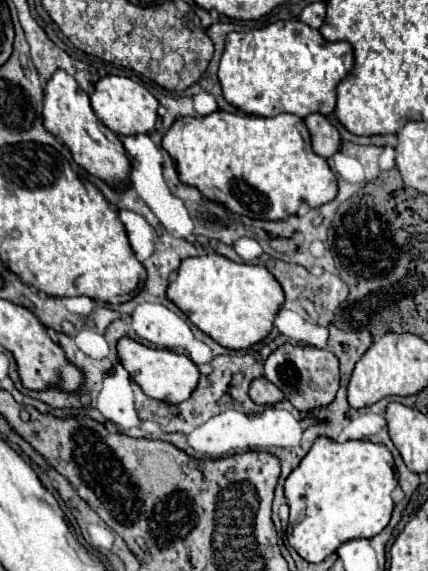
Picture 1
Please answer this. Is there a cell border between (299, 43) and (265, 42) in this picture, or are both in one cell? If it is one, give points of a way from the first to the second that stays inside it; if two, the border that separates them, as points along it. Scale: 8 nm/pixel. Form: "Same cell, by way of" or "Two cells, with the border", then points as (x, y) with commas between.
Same cell, by way of (282, 46)

